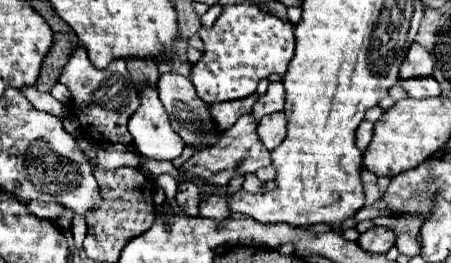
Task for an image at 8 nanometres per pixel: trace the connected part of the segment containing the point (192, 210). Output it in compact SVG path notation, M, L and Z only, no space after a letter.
M181 183L175 201L183 207L183 211L191 217L199 215L199 189L193 183Z

